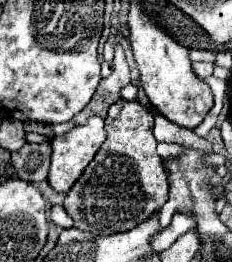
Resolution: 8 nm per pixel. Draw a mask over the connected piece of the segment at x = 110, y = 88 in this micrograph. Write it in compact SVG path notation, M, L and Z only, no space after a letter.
M115 46L113 74L107 76L107 78L103 78L103 80L99 82L99 86L97 86L91 102L89 102L79 114L75 114L73 120L69 120L67 124L55 124L55 126L53 126L55 134L69 132L71 128L85 124L91 116L101 116L101 118L105 118L109 106L119 100L119 90L121 90L123 86L127 86L129 82L131 82L131 78L129 78L129 66L127 66L123 48L121 48L121 46Z

